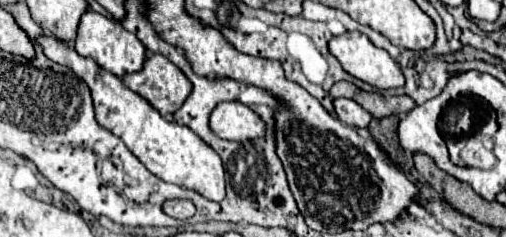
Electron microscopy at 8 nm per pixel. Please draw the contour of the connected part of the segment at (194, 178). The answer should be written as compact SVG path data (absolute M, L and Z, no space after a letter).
M42 34L36 38L36 44L42 46L44 56L50 58L56 64L68 66L80 80L84 80L90 88L92 100L94 100L94 112L96 112L96 122L110 130L114 136L118 136L126 148L160 180L164 182L172 182L178 184L182 188L194 190L198 194L202 194L208 200L216 200L220 202L224 198L224 168L222 168L222 160L220 156L208 146L204 144L188 126L180 126L176 122L168 122L164 120L156 108L150 106L148 100L144 100L140 94L132 92L130 88L126 88L122 84L122 80L118 76L114 76L112 72L106 72L104 68L100 68L94 58L88 56L80 56L74 48L70 48L66 42Z

